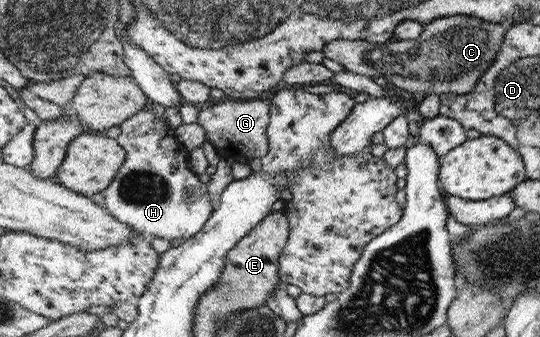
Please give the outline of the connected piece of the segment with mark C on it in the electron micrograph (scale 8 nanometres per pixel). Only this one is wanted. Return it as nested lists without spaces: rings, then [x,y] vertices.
[[[451,16],[439,18],[436,21],[431,21],[425,24],[423,32],[414,41],[406,40],[387,40],[382,43],[374,43],[369,41],[337,39],[336,41],[328,42],[321,50],[325,57],[339,62],[346,71],[367,75],[372,79],[385,78],[389,84],[401,91],[407,91],[413,95],[421,94],[467,94],[476,89],[477,82],[480,81],[483,74],[496,60],[499,54],[499,49],[504,44],[504,36],[515,21],[503,21],[492,23],[483,21],[475,16]]]

